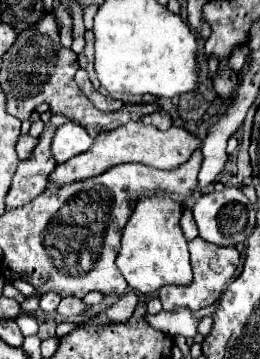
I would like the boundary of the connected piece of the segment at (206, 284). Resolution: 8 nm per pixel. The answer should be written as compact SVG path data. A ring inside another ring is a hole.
M194 238L190 242L190 254L192 254L194 282L188 288L162 288L158 294L160 294L164 310L176 310L176 308L182 308L182 306L190 308L190 310L198 310L198 308L212 306L220 298L226 284L234 278L236 268L238 268L238 260L240 260L240 254L234 246L220 248L216 244L204 242L202 238Z

